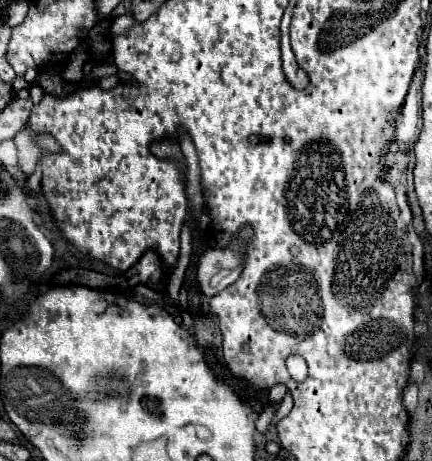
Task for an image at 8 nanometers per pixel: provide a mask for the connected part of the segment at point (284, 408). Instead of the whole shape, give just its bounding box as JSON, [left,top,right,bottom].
[271,392,293,425]

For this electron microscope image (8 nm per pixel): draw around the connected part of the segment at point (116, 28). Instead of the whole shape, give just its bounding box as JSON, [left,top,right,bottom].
[112,13,138,35]

